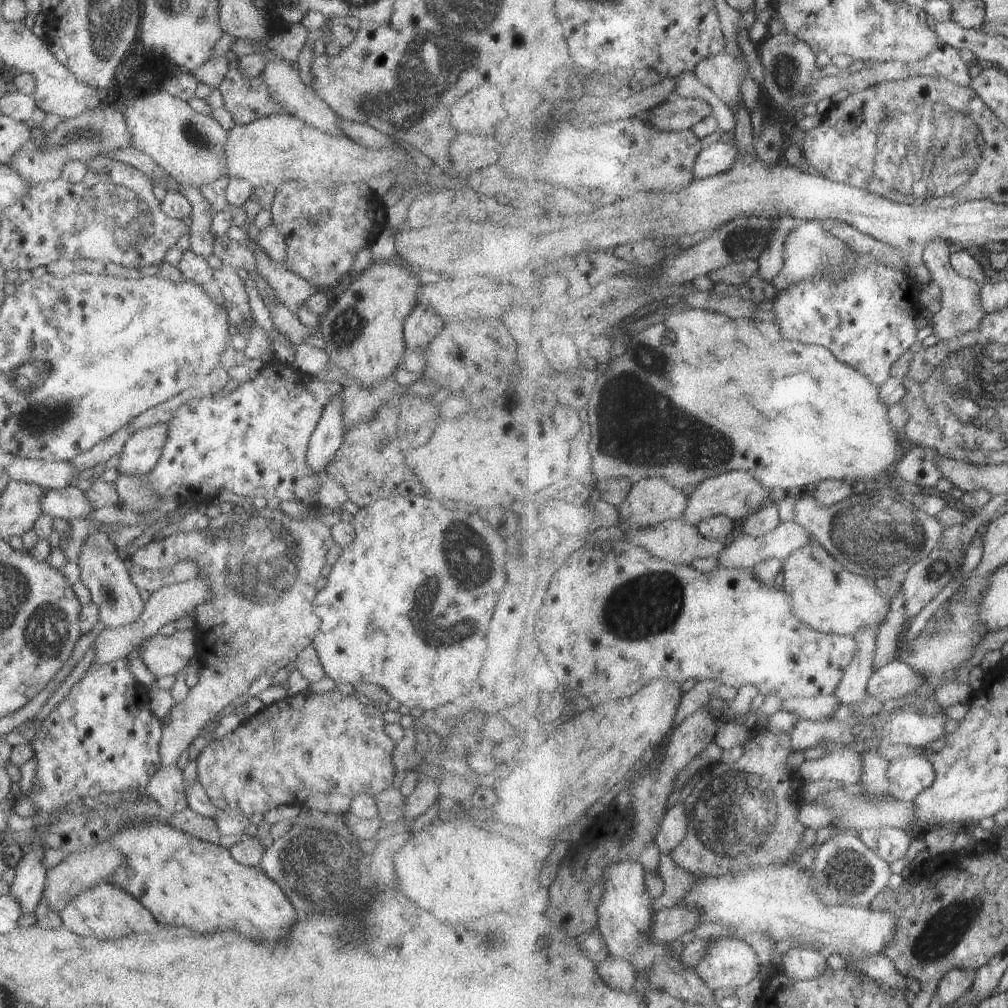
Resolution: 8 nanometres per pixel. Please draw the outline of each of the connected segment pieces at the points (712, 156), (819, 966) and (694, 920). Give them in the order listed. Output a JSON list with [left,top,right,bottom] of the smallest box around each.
[[694,141,739,180],[781,947,830,980],[654,904,702,944]]

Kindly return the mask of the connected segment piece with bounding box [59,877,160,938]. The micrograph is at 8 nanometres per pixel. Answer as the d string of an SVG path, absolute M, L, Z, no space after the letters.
M106 877L100 884L93 886L90 890L82 892L78 898L68 902L64 910L59 914L65 926L80 936L98 936L98 938L110 938L120 936L126 932L158 932L159 923L154 916L138 902L134 896L124 892L122 888L114 886L112 880Z

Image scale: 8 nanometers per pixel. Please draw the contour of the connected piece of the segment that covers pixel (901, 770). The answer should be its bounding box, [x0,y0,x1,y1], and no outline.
[890,755,938,802]

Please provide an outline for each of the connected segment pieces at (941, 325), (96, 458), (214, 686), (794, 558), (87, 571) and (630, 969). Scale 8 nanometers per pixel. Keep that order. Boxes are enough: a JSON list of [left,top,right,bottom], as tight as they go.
[[924,240,987,342],[70,424,132,472],[128,506,335,814],[783,542,891,636],[78,542,145,626],[597,956,638,990]]

